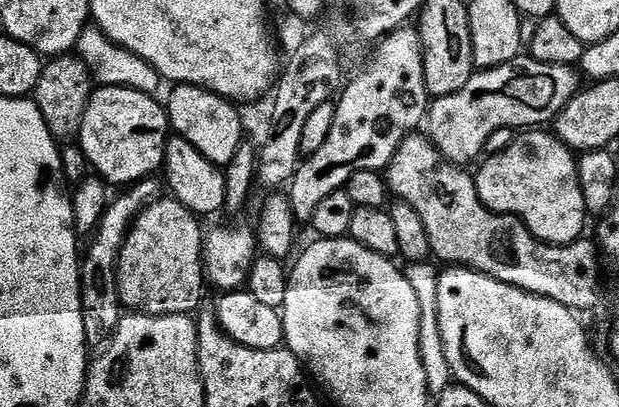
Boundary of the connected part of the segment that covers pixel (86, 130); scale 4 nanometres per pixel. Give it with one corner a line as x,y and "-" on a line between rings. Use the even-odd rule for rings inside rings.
104,86
95,89
85,110
84,120
78,133
78,144
89,160
91,169
105,179
107,185
116,188
132,186
155,175
165,165
172,127
167,107
163,103
161,105
158,100
151,94
123,86

